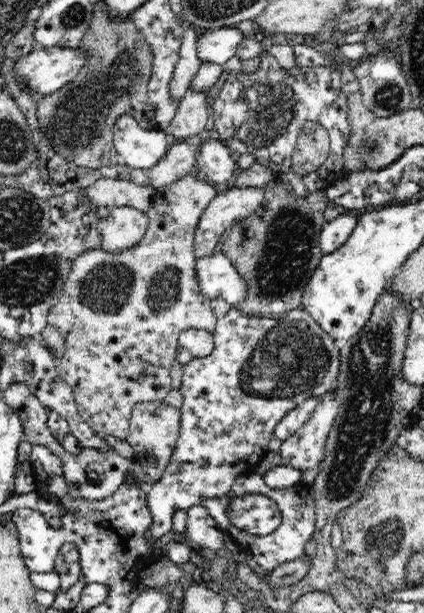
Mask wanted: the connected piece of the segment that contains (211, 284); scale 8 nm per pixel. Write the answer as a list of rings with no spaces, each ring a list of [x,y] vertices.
[[[222,252],[196,259],[195,271],[201,292],[210,299],[221,297],[231,305],[247,300],[245,279]]]

